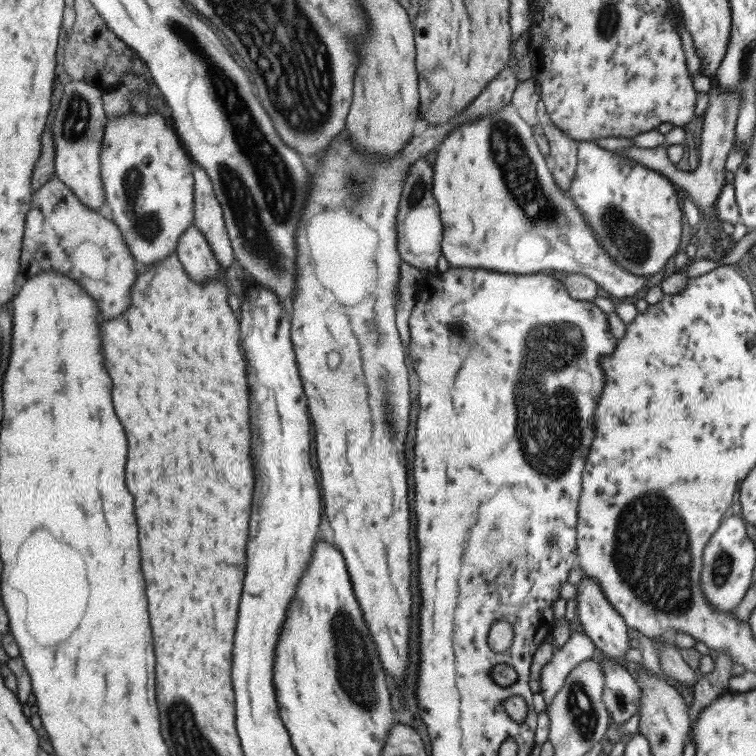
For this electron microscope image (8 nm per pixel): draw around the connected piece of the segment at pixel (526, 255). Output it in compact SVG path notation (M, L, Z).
M509 101L504 104L502 109L495 109L489 114L483 115L472 121L463 121L456 126L457 130L449 132L449 136L445 136L445 140L436 146L435 162L432 164L432 195L439 209L439 216L442 228L442 237L440 240L440 252L443 253L449 267L469 267L471 270L497 272L497 274L537 274L537 273L554 273L560 275L563 273L583 274L596 282L598 288L602 288L605 292L611 294L616 300L622 300L626 296L633 296L641 287L647 288L647 280L645 277L639 277L625 269L617 266L614 260L602 249L602 246L596 241L596 236L592 233L592 229L584 220L584 216L578 211L573 201L561 191L554 183L552 173L550 172L550 162L546 161L544 156L539 152L533 139L532 127L530 127L514 109Z

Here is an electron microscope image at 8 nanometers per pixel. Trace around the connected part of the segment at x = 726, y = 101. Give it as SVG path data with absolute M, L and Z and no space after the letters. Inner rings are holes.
M714 83L711 84L707 94L709 100L708 107L705 109L701 122L699 161L694 171L680 171L678 167L668 159L666 155L666 145L657 146L656 148L636 148L631 144L629 148L615 149L614 152L621 156L627 156L635 160L638 164L642 164L648 169L656 170L662 175L665 175L679 192L686 193L689 196L691 202L693 202L700 211L700 216L703 216L706 224L708 224L706 226L706 232L708 232L712 238L723 238L722 222L715 217L715 200L717 200L717 196L719 196L719 192L721 192L721 186L726 183L723 177L723 164L725 164L725 158L727 158L727 154L729 154L729 149L731 149L733 139L735 138L734 122L738 106L740 105L740 94L738 94L736 90L726 90L726 92L722 92L722 90L718 90L718 86Z

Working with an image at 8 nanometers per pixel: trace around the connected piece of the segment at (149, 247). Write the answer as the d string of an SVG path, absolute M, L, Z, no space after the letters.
M129 113L127 115L113 117L112 119L106 119L104 129L100 146L100 179L104 190L104 201L105 204L109 206L112 221L119 229L120 235L123 237L124 243L127 245L132 257L137 262L138 266L147 267L150 264L160 262L160 260L164 259L169 253L173 253L177 239L180 238L181 233L189 225L193 225L192 186L194 178L192 175L192 167L194 163L186 153L186 150L180 143L174 130L169 128L169 124L165 122L165 118L160 116L158 113L147 113L144 115Z

